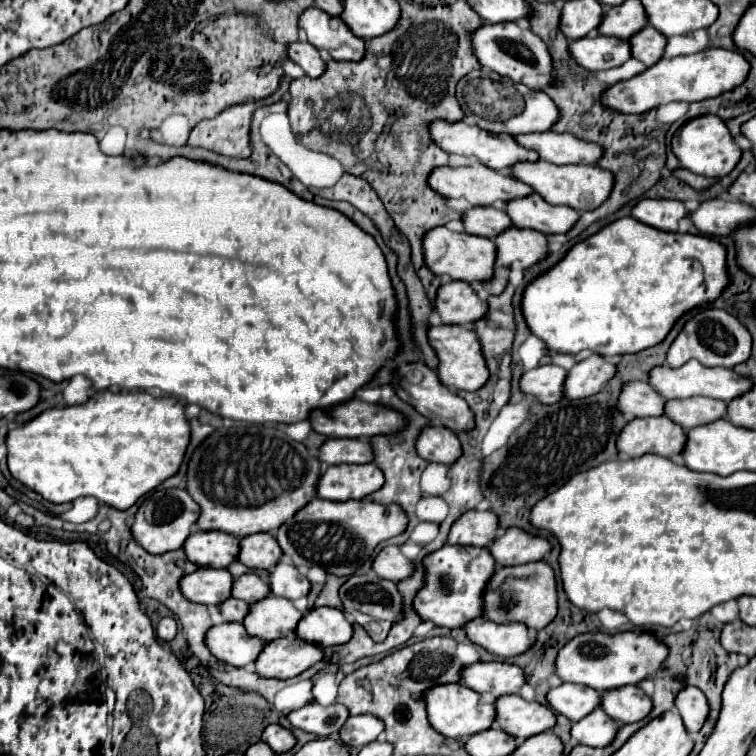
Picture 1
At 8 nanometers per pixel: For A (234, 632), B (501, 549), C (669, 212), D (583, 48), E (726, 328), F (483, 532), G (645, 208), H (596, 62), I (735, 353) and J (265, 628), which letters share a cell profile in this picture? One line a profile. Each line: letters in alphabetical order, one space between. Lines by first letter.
A
B
C G
D H
E I
F
J

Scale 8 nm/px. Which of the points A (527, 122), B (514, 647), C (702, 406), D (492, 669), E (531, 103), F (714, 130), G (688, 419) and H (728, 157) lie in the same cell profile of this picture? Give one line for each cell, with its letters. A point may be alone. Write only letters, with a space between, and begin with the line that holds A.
A E
B
C G
D
F H

